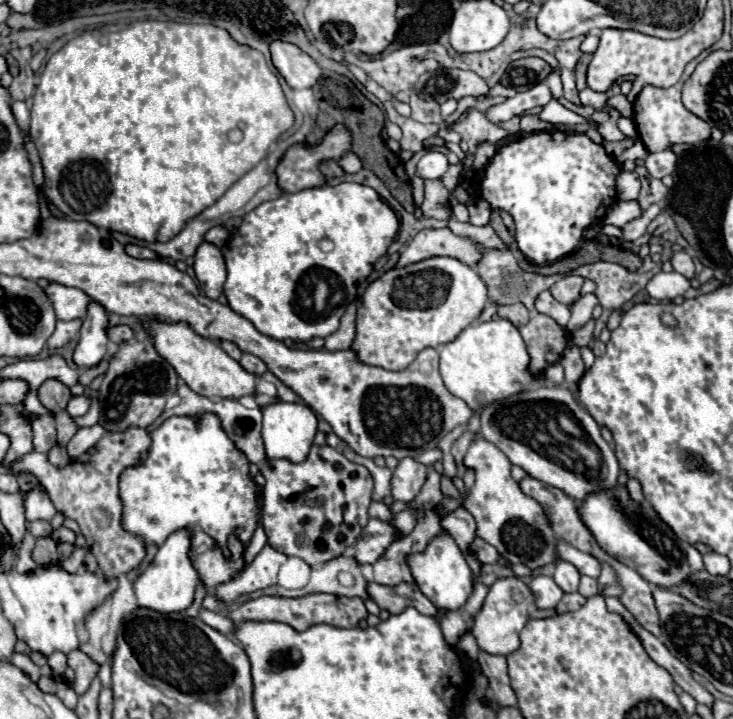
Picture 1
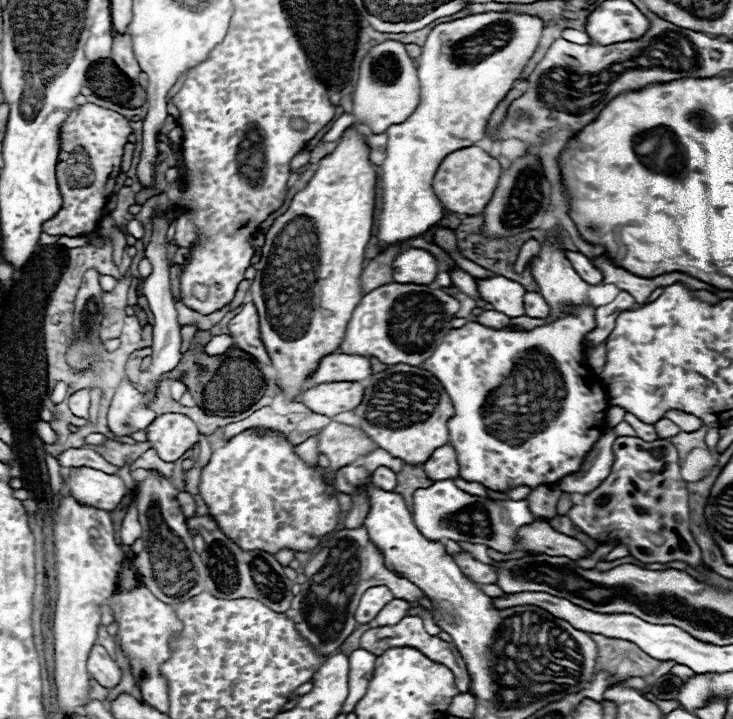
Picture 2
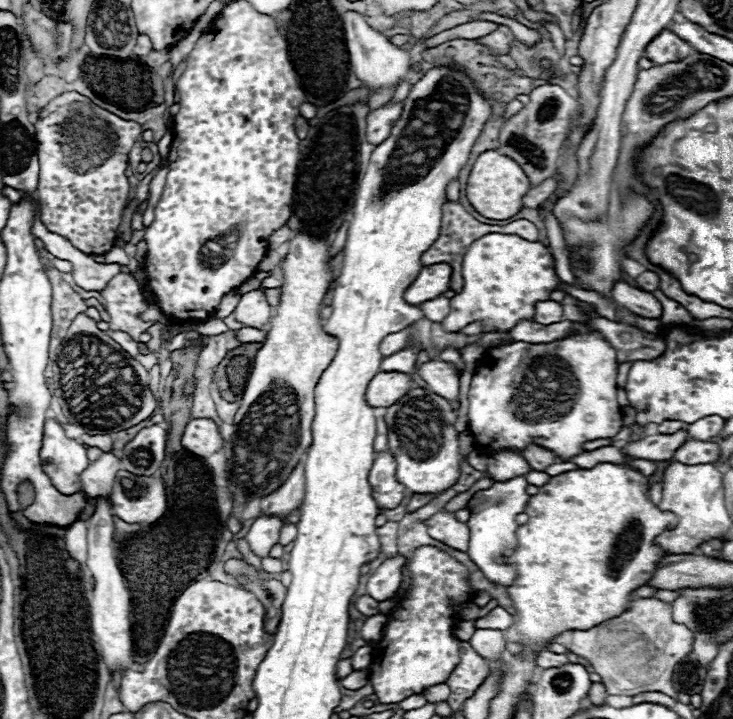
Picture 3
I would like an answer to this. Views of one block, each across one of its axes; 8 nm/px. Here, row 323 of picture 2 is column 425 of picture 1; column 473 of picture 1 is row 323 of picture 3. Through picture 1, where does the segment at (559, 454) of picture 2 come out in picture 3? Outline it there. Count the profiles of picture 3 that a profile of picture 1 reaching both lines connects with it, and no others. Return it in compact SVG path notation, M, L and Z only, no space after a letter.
M576 322L576 332L552 344L512 342L488 348L478 362L468 390L468 430L474 434L480 452L524 452L528 444L540 444L556 452L558 458L570 460L582 454L582 444L598 438L612 438L622 428L622 408L616 402L616 352L584 322Z

